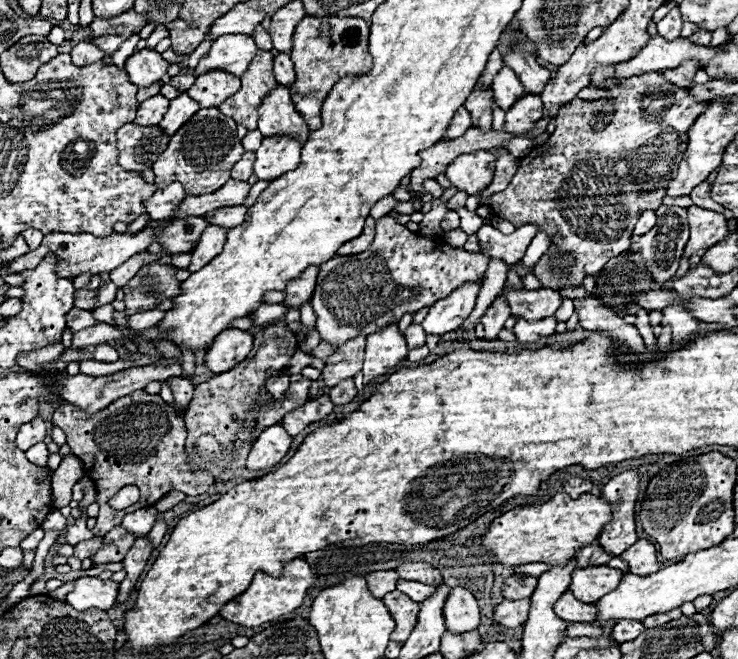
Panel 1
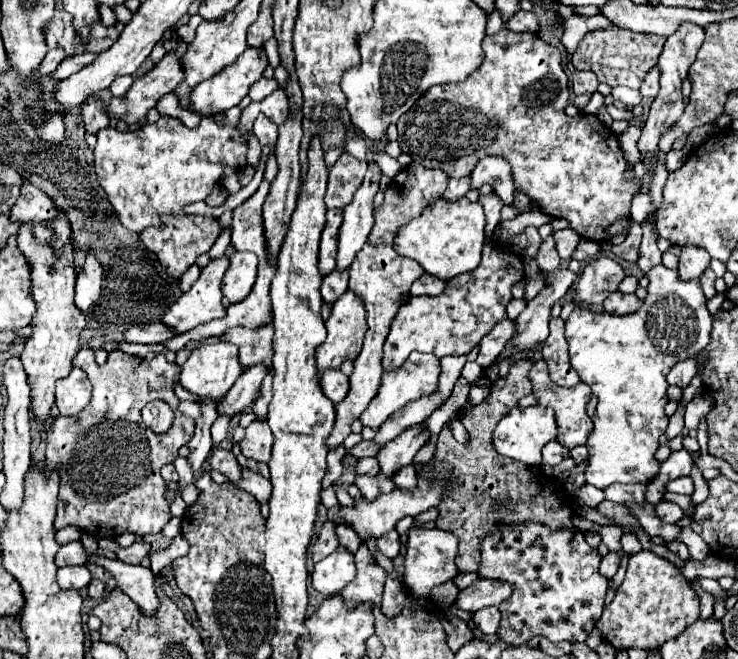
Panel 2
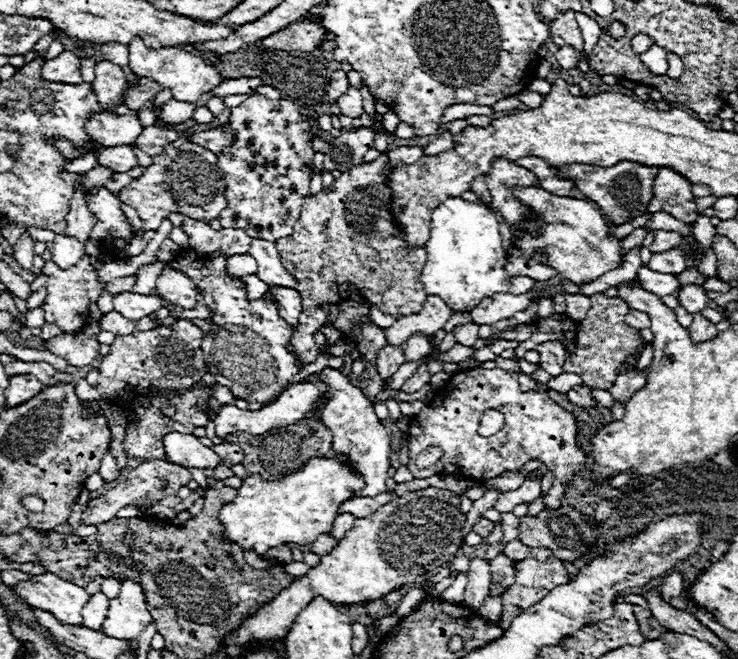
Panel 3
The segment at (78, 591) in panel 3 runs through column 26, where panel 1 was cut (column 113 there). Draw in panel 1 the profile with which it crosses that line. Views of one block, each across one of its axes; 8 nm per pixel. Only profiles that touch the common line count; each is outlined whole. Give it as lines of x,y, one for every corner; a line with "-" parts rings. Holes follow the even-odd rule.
80,578
74,582
74,592
66,596
66,602
76,610
100,608
110,610
116,604
120,582
100,578

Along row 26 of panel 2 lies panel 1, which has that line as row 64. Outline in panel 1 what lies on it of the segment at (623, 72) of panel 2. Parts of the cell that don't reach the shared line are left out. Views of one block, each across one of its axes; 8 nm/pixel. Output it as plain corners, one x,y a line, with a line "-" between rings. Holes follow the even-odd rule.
614,64
594,68
590,74
590,86
604,86
610,98
598,102
574,98
574,102
564,106
562,116
554,120
556,130
548,142
534,148
526,158
520,160
518,172
504,192
488,198
488,206
498,218
512,222
516,228
524,224
536,224
552,238
554,248
542,256
534,272
544,288
558,290
558,286
564,284
582,284
584,276
598,274
610,258
616,258
628,250
638,216
644,210
656,210
662,204
666,186
674,178
678,162
688,146
688,136
660,134
666,130
686,134
694,120
706,112
710,104
710,100
696,100
690,90
670,86
670,82
662,78
662,72
646,72
626,78
618,84
606,82
614,78
614,72

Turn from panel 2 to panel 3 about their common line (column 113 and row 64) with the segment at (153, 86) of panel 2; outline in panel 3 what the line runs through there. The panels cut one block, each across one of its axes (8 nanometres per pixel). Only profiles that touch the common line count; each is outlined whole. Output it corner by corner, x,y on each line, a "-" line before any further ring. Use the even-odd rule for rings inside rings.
100,62
96,64
96,80
92,82
92,90
102,102
102,108
114,110
122,104
122,94
126,92
126,76
118,64

